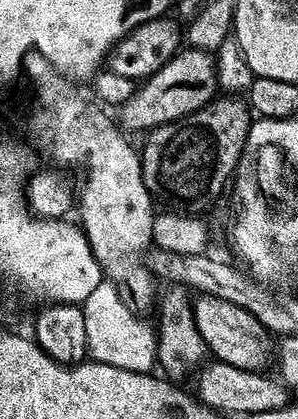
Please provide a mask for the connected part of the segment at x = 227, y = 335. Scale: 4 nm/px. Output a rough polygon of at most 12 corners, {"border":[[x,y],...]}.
{"border":[[193,299],[196,328],[217,361],[261,371],[272,335],[244,308]]}

